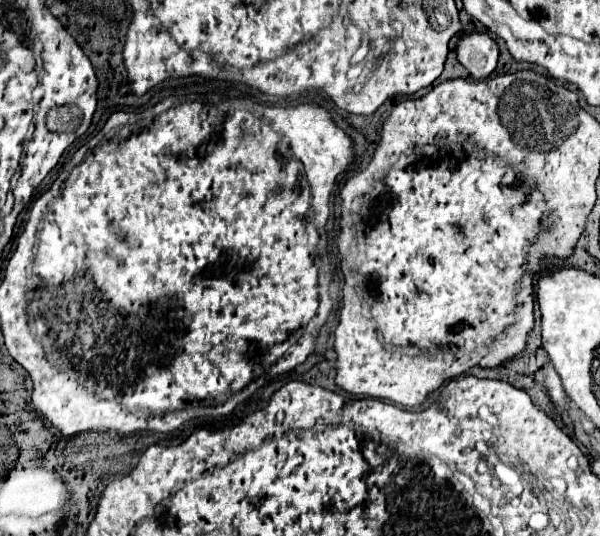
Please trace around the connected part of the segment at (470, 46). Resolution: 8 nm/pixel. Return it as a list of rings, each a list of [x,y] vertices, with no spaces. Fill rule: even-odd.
[[[472,33],[458,41],[456,57],[474,79],[486,79],[496,69],[498,45],[486,33]]]

